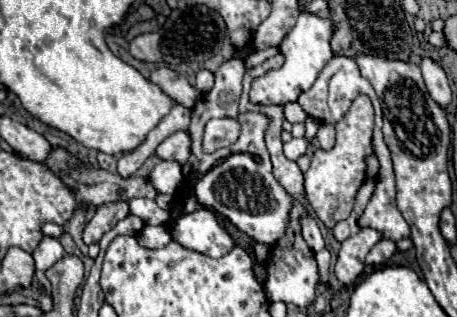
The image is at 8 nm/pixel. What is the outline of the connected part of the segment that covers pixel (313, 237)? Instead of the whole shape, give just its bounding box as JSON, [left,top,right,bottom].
[301,214,325,252]

